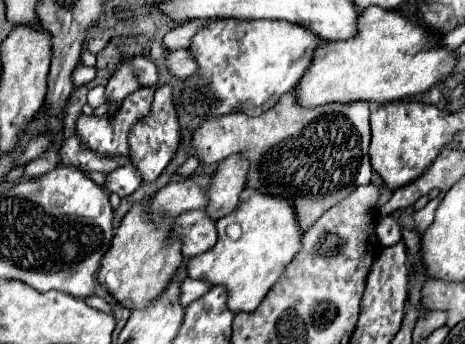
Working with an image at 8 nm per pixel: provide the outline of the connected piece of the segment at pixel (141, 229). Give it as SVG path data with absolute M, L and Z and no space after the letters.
M148 200L136 204L122 220L120 228L114 234L110 250L104 254L100 270L98 270L98 282L114 296L114 300L128 310L146 308L156 300L164 288L174 278L178 266L182 264L180 254L180 240L170 238L170 226L172 222L160 222L154 224L144 216Z

